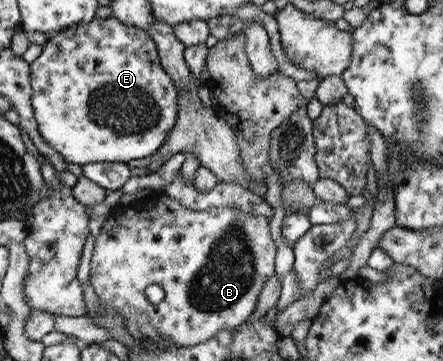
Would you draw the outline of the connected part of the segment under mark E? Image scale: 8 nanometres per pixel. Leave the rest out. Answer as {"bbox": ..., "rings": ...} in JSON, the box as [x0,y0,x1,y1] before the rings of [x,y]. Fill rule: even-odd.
{"bbox":[30,16,177,167],"rings":[[[112,16],[104,19],[92,18],[90,22],[80,22],[72,27],[60,29],[58,33],[51,33],[47,37],[43,45],[43,49],[40,55],[34,59],[30,66],[30,101],[34,120],[36,120],[36,130],[40,138],[46,142],[49,146],[52,146],[52,150],[58,152],[59,157],[57,162],[65,162],[70,164],[78,164],[82,167],[88,163],[102,163],[102,162],[116,162],[125,163],[130,160],[141,159],[144,157],[151,157],[164,143],[168,131],[174,127],[175,119],[177,118],[177,105],[176,96],[177,91],[170,80],[170,76],[164,72],[164,68],[160,66],[160,60],[157,56],[156,46],[150,39],[150,36],[146,31],[136,28],[136,26],[127,26],[120,23]]]}

